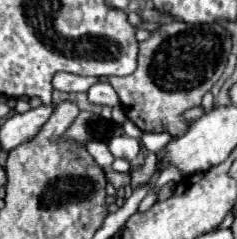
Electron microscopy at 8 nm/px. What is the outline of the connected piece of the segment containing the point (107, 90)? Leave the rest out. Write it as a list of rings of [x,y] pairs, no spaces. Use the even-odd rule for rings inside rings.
[[[99,82],[89,88],[89,100],[93,104],[103,104],[103,106],[111,106],[111,108],[121,104],[119,96],[111,84],[99,84]]]

